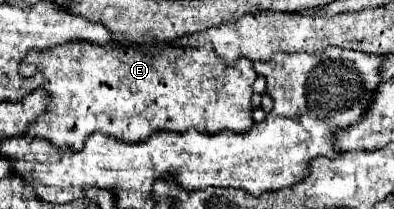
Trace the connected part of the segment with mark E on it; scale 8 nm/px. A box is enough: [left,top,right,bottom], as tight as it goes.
[20,42,256,148]

